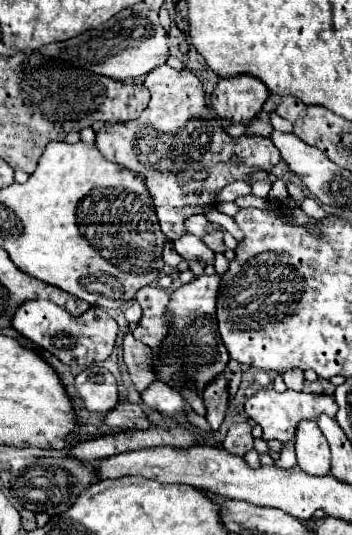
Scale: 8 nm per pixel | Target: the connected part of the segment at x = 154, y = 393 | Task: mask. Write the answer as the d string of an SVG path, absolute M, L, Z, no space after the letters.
M154 381L140 395L142 395L142 401L146 405L150 405L152 409L166 413L166 415L176 415L176 413L184 411L184 405L186 405L182 395L162 381Z

